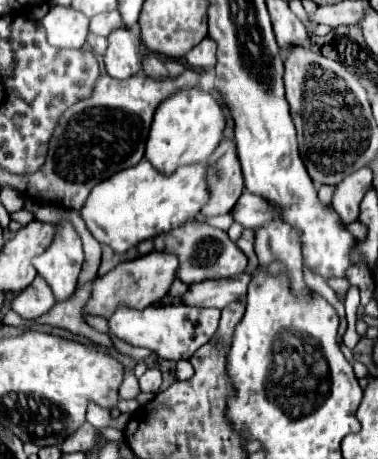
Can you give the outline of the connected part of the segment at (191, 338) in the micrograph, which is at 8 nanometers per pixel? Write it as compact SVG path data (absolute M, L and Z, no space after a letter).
M172 304L172 306L148 306L146 310L134 310L128 306L120 306L112 318L108 320L112 332L130 342L132 346L148 348L150 352L156 352L164 360L188 360L202 344L206 344L218 328L220 310L216 308L192 308L184 304Z

